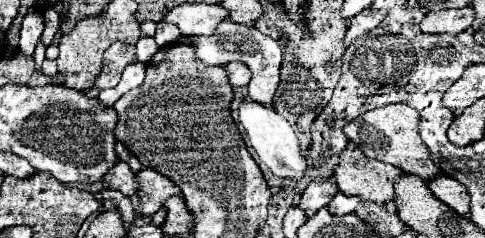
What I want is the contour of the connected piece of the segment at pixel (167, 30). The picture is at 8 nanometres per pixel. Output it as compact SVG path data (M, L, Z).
M160 24L160 26L156 28L154 40L156 40L158 46L172 44L172 42L176 42L178 38L180 38L180 32L178 32L178 28L176 28L174 24Z

